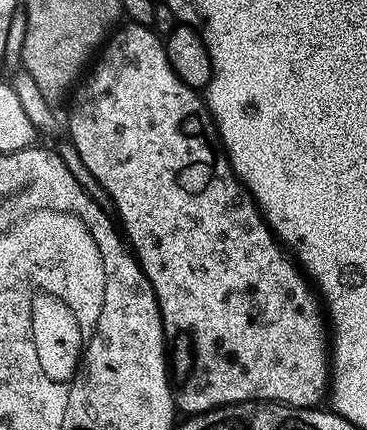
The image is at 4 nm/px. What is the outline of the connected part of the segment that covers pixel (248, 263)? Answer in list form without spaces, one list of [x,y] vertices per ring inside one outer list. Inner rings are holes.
[[[130,24],[127,28],[121,28],[105,41],[100,55],[93,61],[94,69],[93,64],[89,69],[90,77],[89,72],[85,77],[86,85],[85,80],[81,85],[82,92],[73,93],[75,96],[74,105],[70,108],[69,143],[95,176],[96,182],[110,195],[113,211],[118,211],[117,219],[120,221],[121,231],[158,300],[158,308],[162,311],[162,328],[166,331],[168,360],[172,365],[175,405],[181,411],[183,408],[186,414],[201,414],[243,402],[270,402],[270,344],[286,344],[286,281],[301,277],[304,273],[292,259],[291,253],[271,232],[270,225],[263,220],[262,213],[258,211],[249,191],[242,187],[242,181],[234,175],[230,160],[222,147],[222,139],[218,136],[218,128],[214,125],[203,97],[195,89],[180,82],[176,70],[172,70],[168,62],[163,37],[158,37],[152,29],[145,28],[142,24]]]

